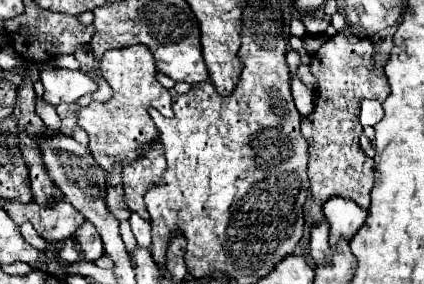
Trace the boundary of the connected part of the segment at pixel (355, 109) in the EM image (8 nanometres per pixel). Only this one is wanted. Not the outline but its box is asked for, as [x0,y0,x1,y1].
[302,29,390,225]

